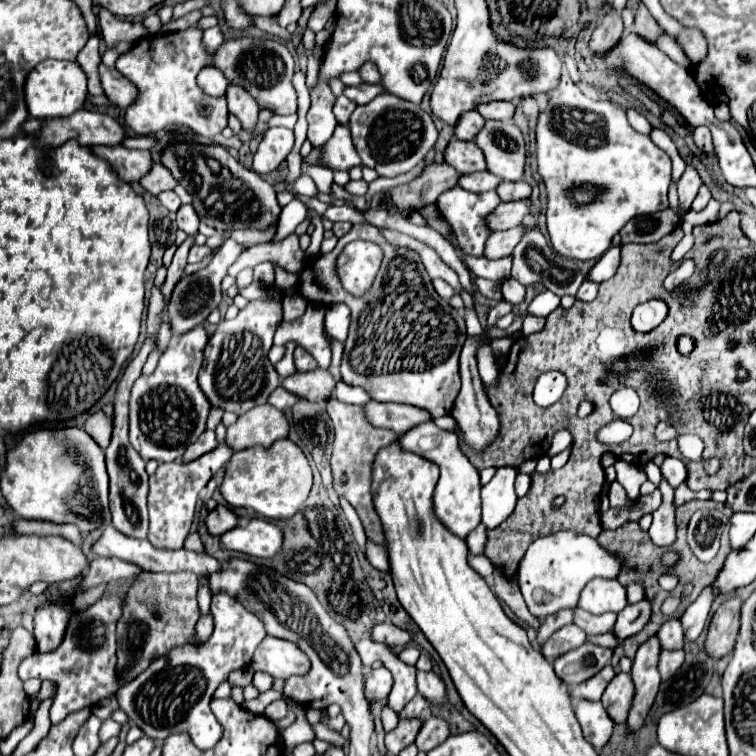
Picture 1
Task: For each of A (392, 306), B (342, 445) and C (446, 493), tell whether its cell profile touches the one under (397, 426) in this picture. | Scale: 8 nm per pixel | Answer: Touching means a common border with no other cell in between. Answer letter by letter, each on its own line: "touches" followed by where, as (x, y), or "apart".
A: touches (405, 403)
B: touches (376, 426)
C: touches (415, 426)

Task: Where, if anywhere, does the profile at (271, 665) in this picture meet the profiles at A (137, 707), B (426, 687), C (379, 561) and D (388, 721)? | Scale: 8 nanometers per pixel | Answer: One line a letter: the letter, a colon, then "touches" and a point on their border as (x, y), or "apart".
A: touches (256, 648)
B: apart
C: apart
D: apart

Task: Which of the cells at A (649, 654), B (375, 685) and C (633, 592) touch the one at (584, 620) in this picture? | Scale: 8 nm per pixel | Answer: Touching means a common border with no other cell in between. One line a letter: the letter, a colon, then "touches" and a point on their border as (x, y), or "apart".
A: apart
B: apart
C: apart

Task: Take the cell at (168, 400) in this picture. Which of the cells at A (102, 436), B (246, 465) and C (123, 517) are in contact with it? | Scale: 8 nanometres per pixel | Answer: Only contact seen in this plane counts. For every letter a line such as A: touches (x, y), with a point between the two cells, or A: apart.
A: apart
B: apart
C: touches (128, 424)

